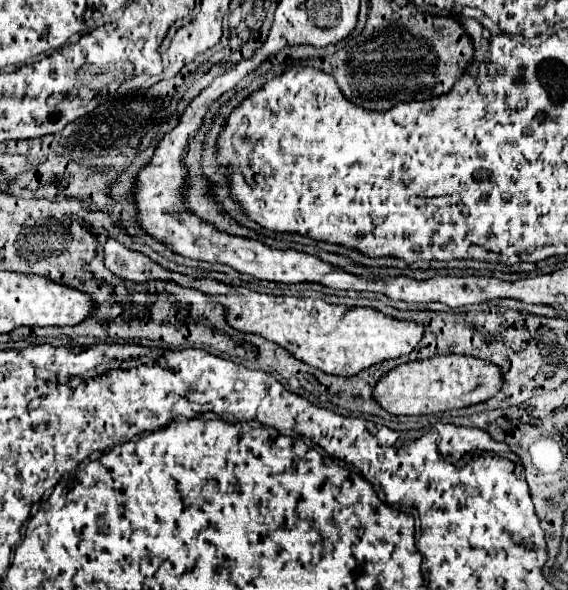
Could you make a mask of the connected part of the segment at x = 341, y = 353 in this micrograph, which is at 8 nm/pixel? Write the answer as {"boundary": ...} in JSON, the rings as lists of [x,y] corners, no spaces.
{"boundary":[[[110,238],[104,244],[104,264],[106,268],[126,280],[126,282],[150,282],[150,280],[166,280],[176,282],[186,288],[196,288],[210,298],[212,302],[222,304],[228,326],[246,334],[258,334],[278,346],[286,348],[296,360],[314,366],[326,374],[336,376],[354,376],[364,368],[370,368],[376,362],[406,356],[420,342],[424,328],[416,322],[400,322],[372,308],[346,308],[326,304],[318,298],[294,298],[294,296],[268,296],[258,294],[242,286],[226,286],[214,280],[194,280],[184,274],[174,274],[152,262],[148,256],[140,252],[126,250],[120,242]]]}

